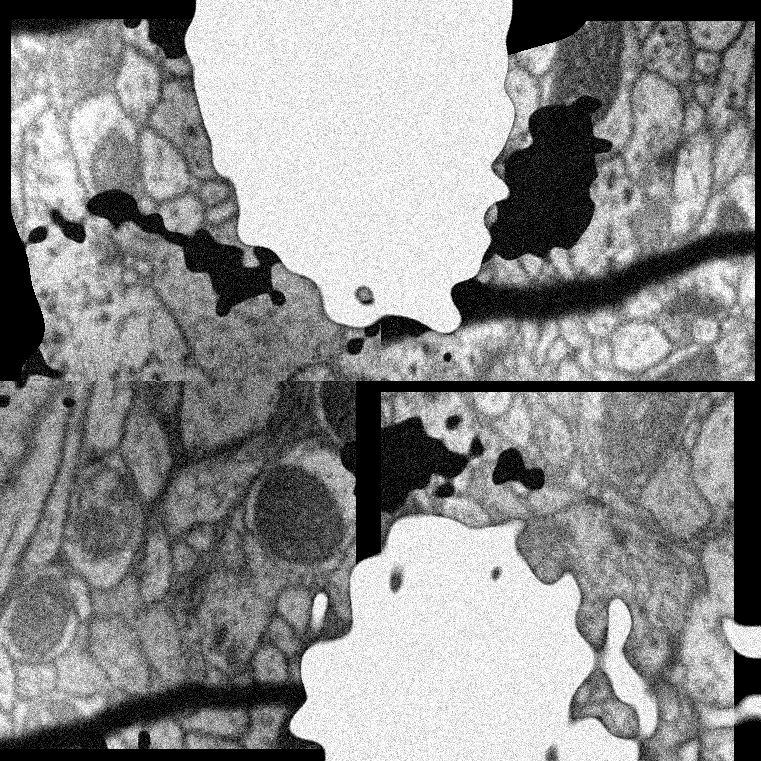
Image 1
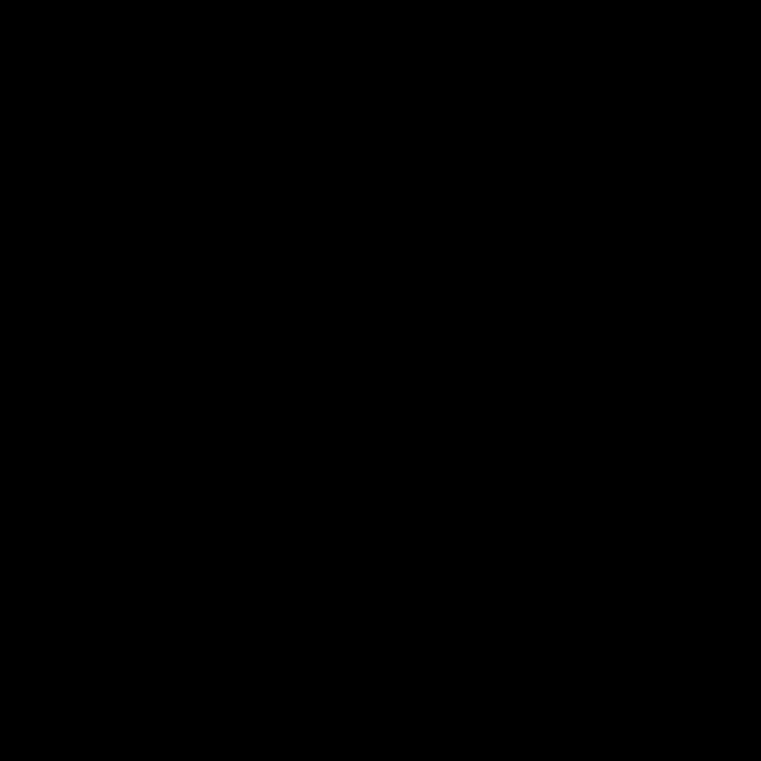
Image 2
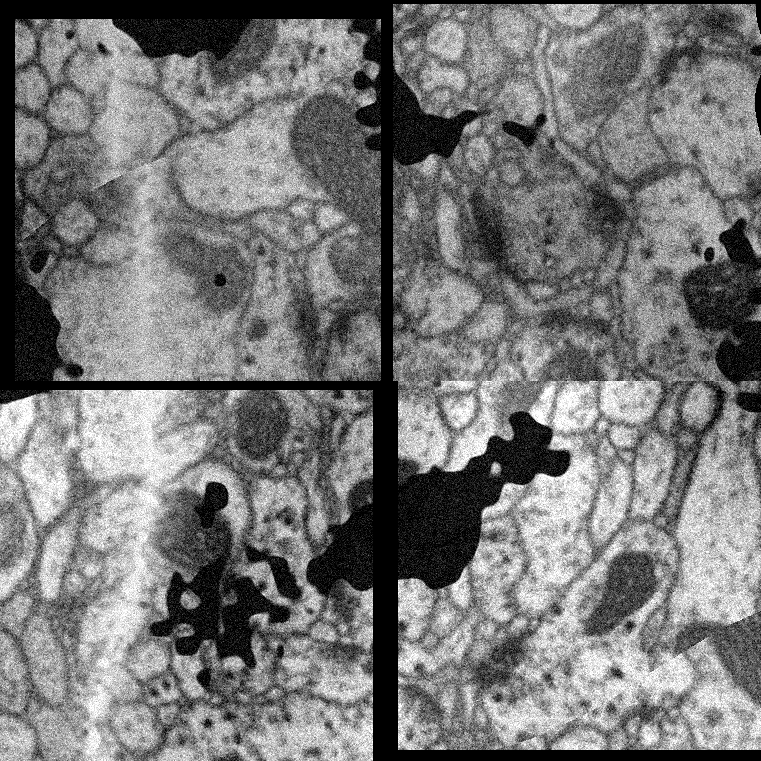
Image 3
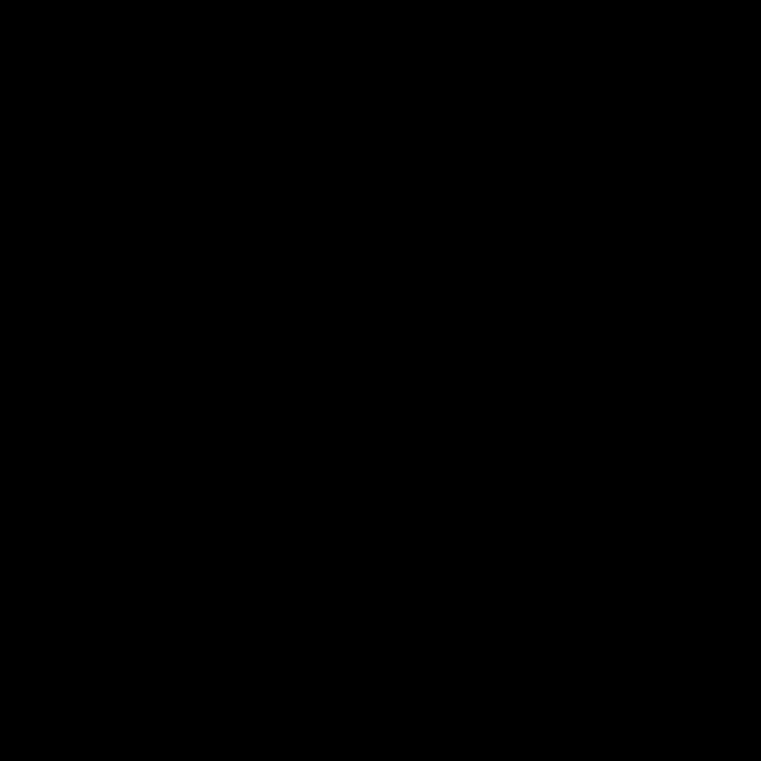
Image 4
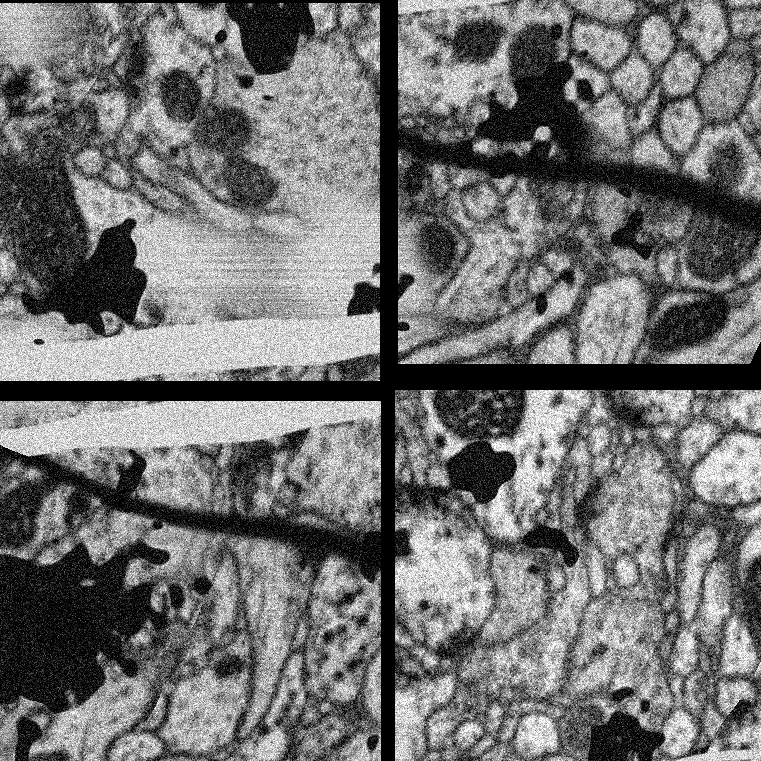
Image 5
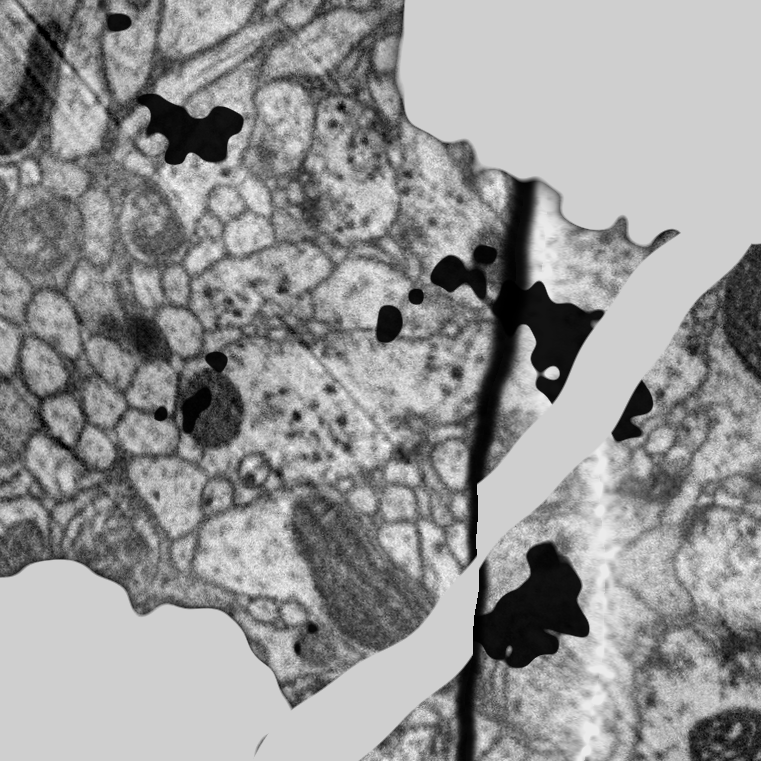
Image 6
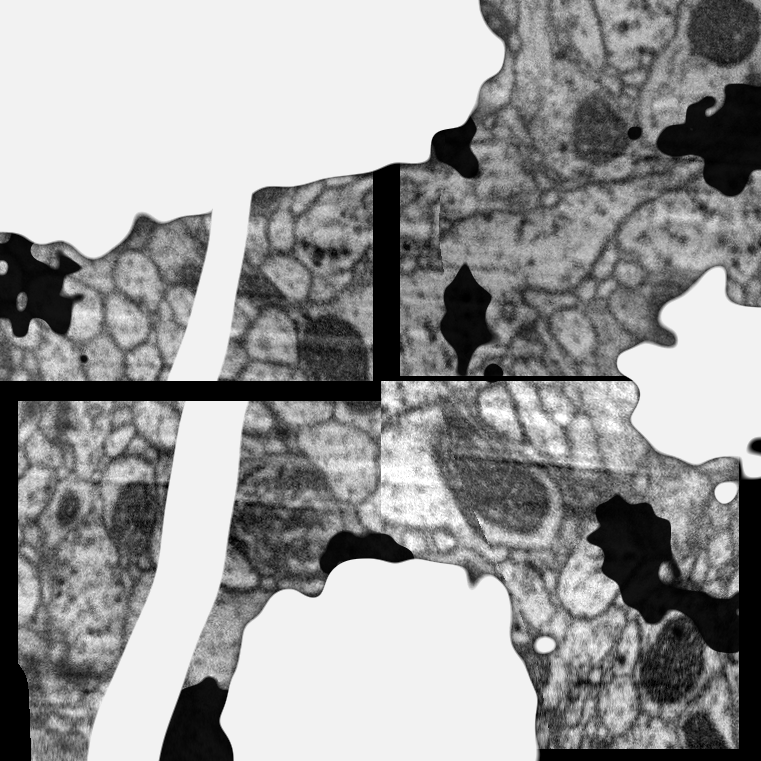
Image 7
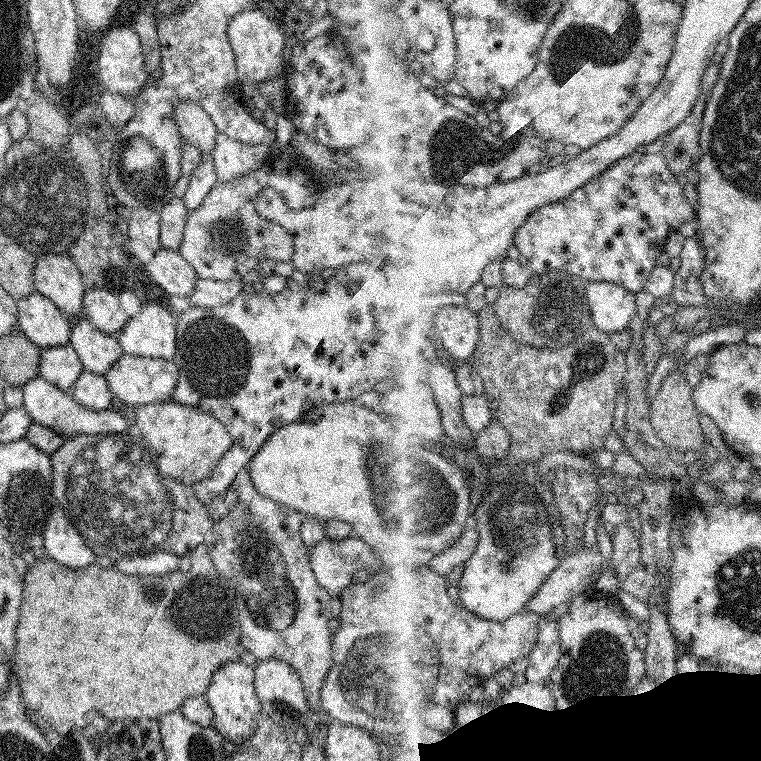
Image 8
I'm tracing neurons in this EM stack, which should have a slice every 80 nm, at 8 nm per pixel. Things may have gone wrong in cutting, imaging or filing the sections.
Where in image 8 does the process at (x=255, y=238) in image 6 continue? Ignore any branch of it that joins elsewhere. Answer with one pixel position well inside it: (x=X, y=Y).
(x=232, y=158)

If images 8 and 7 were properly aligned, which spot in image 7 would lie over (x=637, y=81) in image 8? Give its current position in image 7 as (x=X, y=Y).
(x=758, y=79)

